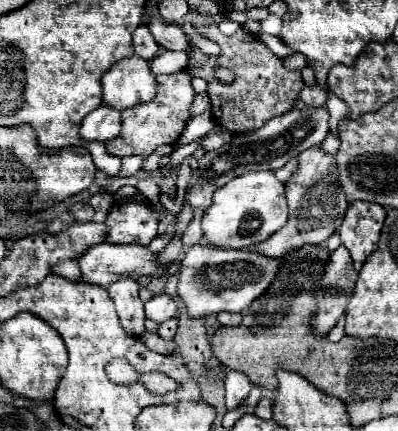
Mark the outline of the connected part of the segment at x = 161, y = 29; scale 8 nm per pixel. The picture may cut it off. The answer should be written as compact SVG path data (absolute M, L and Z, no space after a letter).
M150 17L148 27L150 27L150 33L154 35L154 39L158 41L158 45L162 45L164 49L168 49L168 51L186 51L188 49L186 33L182 31L180 25L172 25L158 17Z

